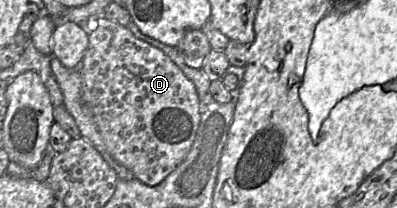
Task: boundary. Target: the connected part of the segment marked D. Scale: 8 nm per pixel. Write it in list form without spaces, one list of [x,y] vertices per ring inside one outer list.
[[[102,16],[89,27],[87,33],[89,34],[88,48],[81,64],[78,66],[82,78],[83,104],[93,117],[111,156],[130,170],[134,177],[142,183],[148,186],[158,185],[183,161],[194,142],[200,124],[199,98],[196,88],[193,82],[183,74],[179,67],[167,55],[151,44],[136,38],[127,26],[120,25]]]

